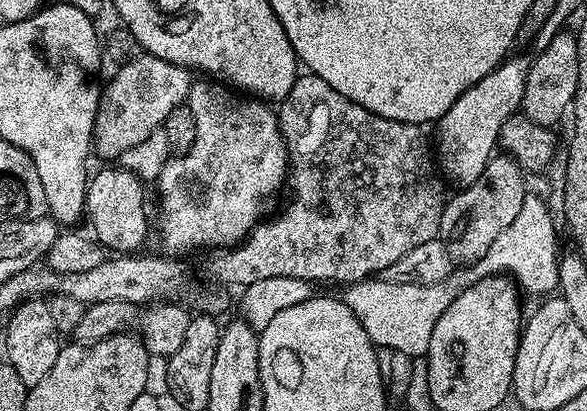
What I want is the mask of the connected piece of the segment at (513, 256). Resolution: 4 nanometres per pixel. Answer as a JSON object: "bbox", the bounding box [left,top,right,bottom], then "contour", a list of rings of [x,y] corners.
{"bbox":[468,194,559,297],"contour":[[[533,194],[526,195],[515,222],[511,222],[511,226],[507,226],[507,230],[503,230],[503,234],[499,234],[495,242],[491,242],[491,250],[487,250],[482,260],[468,266],[472,268],[473,276],[481,279],[484,276],[511,274],[518,289],[525,294],[530,292],[531,295],[540,297],[542,294],[552,293],[549,291],[558,287],[559,278],[557,232],[558,225],[554,224],[546,201],[541,196],[539,198]]]}

